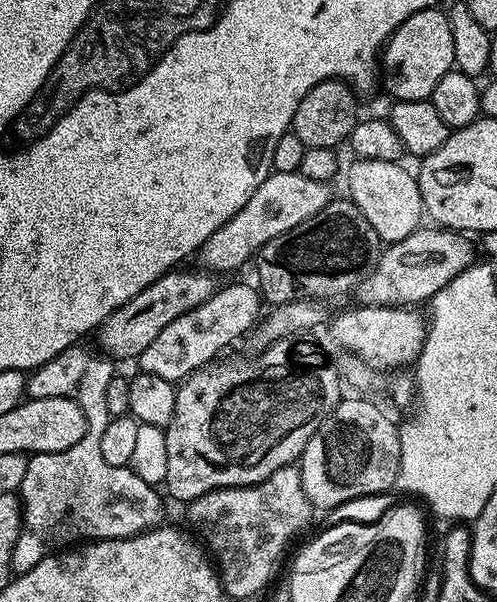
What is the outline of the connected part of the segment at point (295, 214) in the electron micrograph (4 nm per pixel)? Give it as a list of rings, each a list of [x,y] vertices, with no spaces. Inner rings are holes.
[[[298,171],[269,173],[262,187],[258,187],[258,191],[254,191],[254,195],[246,199],[246,207],[242,207],[242,211],[238,211],[234,219],[222,223],[222,227],[218,227],[218,231],[214,231],[210,239],[206,239],[198,254],[198,260],[201,261],[199,264],[205,270],[215,271],[217,274],[224,273],[227,269],[240,269],[247,261],[249,264],[261,247],[270,243],[270,239],[298,227],[298,223],[310,219],[310,215],[318,215],[318,211],[322,211],[322,207],[333,200],[334,193],[328,188],[325,182],[306,179],[306,175]]]

